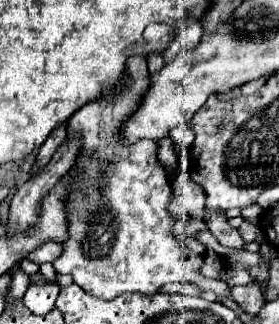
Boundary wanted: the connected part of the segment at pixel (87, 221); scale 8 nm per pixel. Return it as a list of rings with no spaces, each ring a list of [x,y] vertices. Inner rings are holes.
[[[130,57],[126,83],[118,91],[106,95],[102,101],[84,105],[70,117],[68,135],[74,135],[74,139],[80,137],[80,151],[76,155],[72,175],[68,177],[68,195],[64,199],[64,209],[68,217],[68,239],[60,243],[64,251],[52,265],[56,273],[72,275],[74,283],[78,283],[84,291],[102,299],[114,299],[122,293],[152,295],[170,281],[194,283],[202,289],[212,289],[216,295],[230,295],[230,289],[226,289],[222,283],[198,275],[202,255],[196,255],[194,251],[178,243],[178,237],[174,233],[176,219],[168,211],[172,187],[166,179],[164,167],[158,163],[158,141],[140,139],[136,143],[124,143],[122,127],[142,103],[148,87],[150,77],[146,69],[146,57]]]

